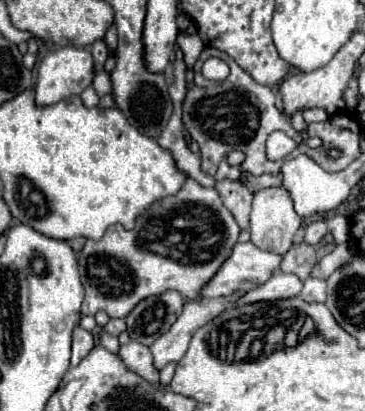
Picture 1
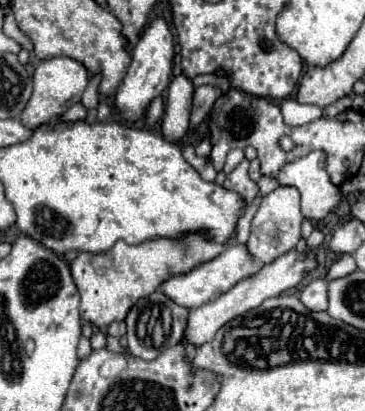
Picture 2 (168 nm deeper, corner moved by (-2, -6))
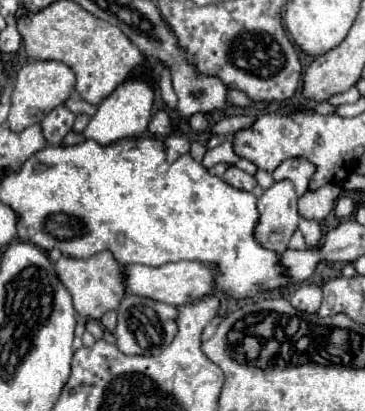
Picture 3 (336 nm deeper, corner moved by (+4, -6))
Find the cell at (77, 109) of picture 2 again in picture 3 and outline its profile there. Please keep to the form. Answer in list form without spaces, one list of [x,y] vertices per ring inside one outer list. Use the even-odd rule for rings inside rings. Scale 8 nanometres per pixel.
[[[65,106],[53,108],[41,122],[41,130],[43,130],[47,144],[61,144],[61,140],[73,126],[73,120],[75,120],[75,114],[67,110]]]

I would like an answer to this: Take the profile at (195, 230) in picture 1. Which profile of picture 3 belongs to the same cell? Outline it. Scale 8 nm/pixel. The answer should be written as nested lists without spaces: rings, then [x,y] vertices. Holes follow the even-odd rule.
[[[109,250],[95,254],[93,258],[87,258],[87,260],[61,256],[55,264],[55,270],[57,270],[61,282],[65,284],[65,288],[69,290],[69,294],[73,296],[73,306],[75,306],[77,314],[83,316],[85,320],[89,320],[89,318],[99,320],[105,312],[117,310],[117,306],[121,304],[121,298],[127,292],[125,266],[119,264]]]

